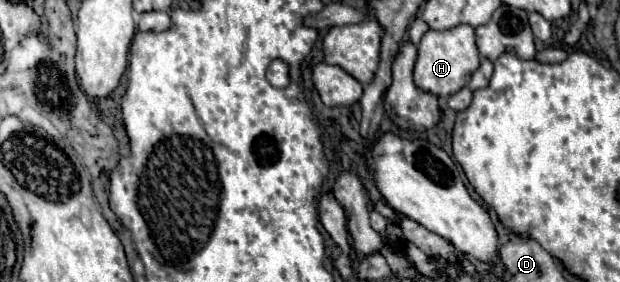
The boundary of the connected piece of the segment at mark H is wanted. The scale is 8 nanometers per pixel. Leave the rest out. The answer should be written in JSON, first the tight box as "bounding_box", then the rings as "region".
{"bounding_box":[414,25,480,97],"region":[[[456,25],[446,31],[426,31],[418,45],[418,59],[414,65],[414,83],[426,93],[438,97],[450,97],[468,85],[472,73],[480,65],[480,53],[474,43],[472,25]]]}

